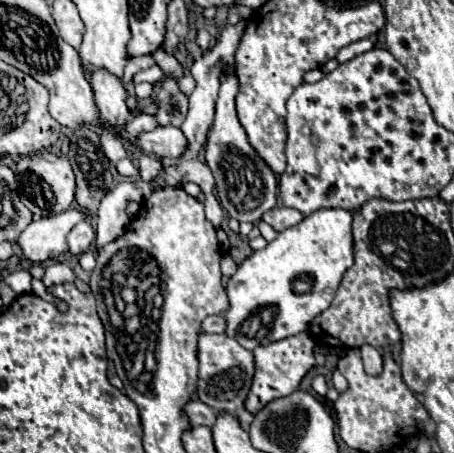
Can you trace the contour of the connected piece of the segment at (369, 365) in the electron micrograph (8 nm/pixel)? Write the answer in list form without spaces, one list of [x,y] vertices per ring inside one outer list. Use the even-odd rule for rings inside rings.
[[[364,345],[364,347],[360,347],[360,353],[362,353],[366,373],[368,375],[380,375],[382,373],[382,355],[380,355],[380,351],[370,347],[370,345]]]

